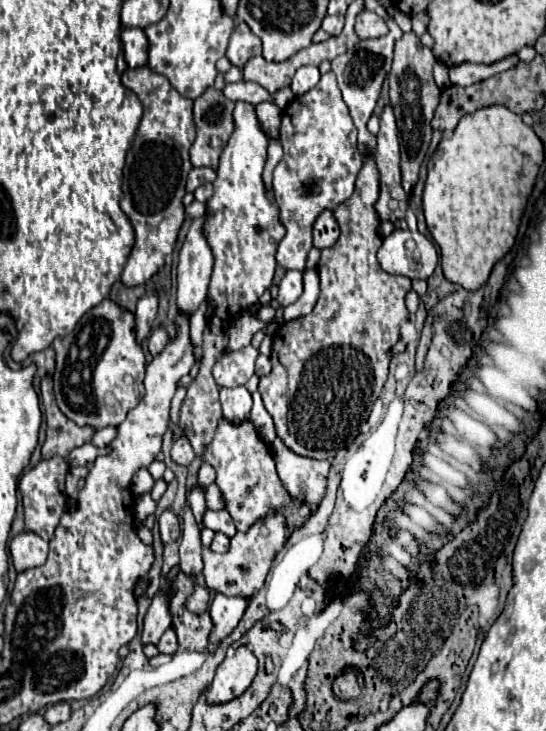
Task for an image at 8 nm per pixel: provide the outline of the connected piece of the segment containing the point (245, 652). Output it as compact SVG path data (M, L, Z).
M238 647L232 657L226 657L216 675L212 685L206 689L208 703L228 703L242 695L254 681L258 673L258 659L248 647Z

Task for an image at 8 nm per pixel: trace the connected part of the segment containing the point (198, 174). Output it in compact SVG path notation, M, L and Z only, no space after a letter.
M198 167L198 169L192 169L190 175L188 175L188 187L198 187L198 185L204 185L204 183L212 183L216 179L216 171L212 167Z

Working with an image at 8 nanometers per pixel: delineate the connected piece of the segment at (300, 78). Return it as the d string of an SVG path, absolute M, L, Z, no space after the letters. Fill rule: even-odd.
M308 65L308 67L300 67L300 69L296 71L292 83L290 83L290 89L292 89L294 95L304 95L306 91L314 89L318 81L320 81L320 71L318 71L318 67L310 67L310 65Z

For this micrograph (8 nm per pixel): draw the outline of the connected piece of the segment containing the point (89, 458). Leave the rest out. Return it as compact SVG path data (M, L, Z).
M86 443L82 447L72 450L67 462L70 467L86 466L94 462L98 456L107 455L111 452L109 446L104 448L94 447L91 443Z

